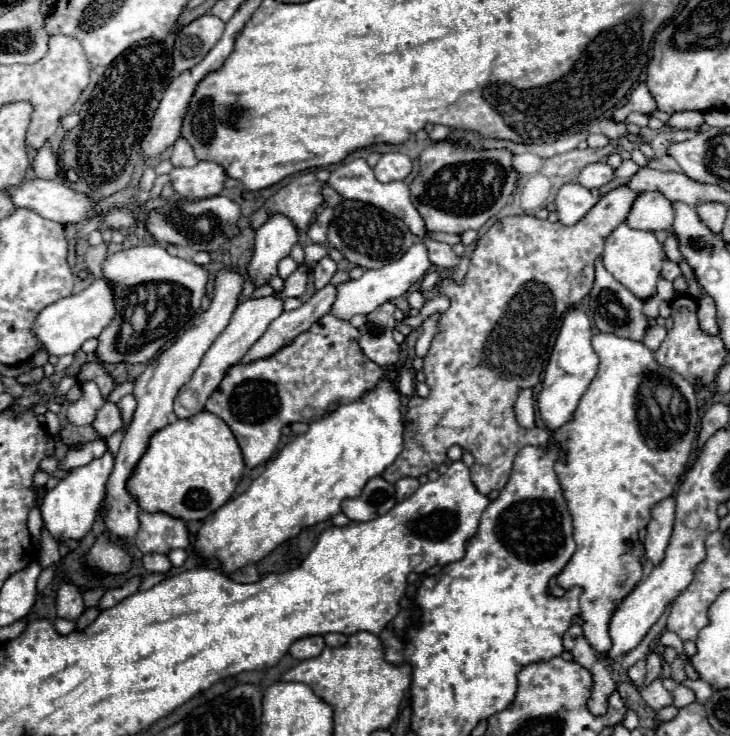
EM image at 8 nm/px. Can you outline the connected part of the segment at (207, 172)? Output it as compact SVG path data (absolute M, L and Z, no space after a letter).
M198 162L194 168L174 168L170 172L172 188L188 200L220 194L226 178L226 170L216 162Z

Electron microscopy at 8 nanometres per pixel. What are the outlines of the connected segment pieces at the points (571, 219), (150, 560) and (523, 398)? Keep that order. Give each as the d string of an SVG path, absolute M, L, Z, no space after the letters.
M564 184L554 200L560 222L566 226L576 224L596 202L598 198L580 184Z
M144 554L142 566L148 572L168 572L172 568L172 564L168 562L168 558L164 554Z
M526 388L520 392L516 406L514 406L516 418L524 428L534 428L536 426L536 412L534 412L534 396L532 390Z

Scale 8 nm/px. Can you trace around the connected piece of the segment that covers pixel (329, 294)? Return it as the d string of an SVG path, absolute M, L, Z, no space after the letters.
M328 284L322 290L318 290L308 302L304 302L298 310L282 312L268 326L264 336L246 352L240 364L250 364L254 360L262 360L276 354L282 346L292 342L300 332L306 332L318 318L328 314L334 298L336 298L336 286Z

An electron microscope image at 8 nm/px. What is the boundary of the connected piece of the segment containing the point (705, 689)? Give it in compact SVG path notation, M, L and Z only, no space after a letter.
M686 678L686 680L682 680L682 684L686 684L688 688L692 688L692 690L696 692L696 700L698 700L700 704L706 704L706 700L710 698L710 694L714 692L714 690L710 688L710 684L706 684L704 680L692 680L692 678Z

